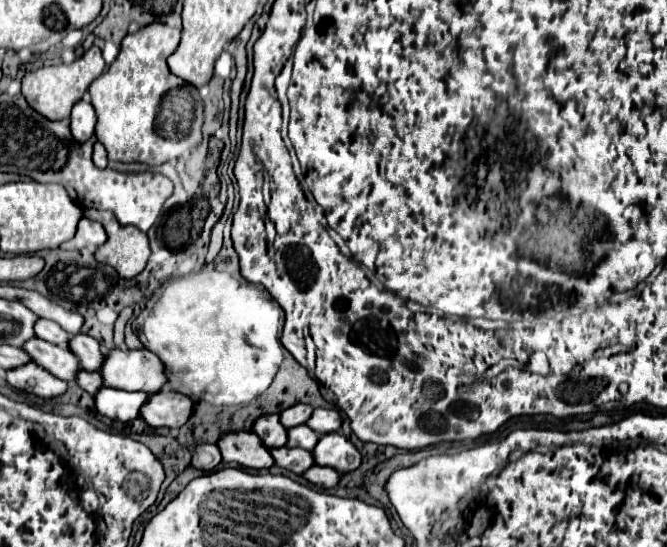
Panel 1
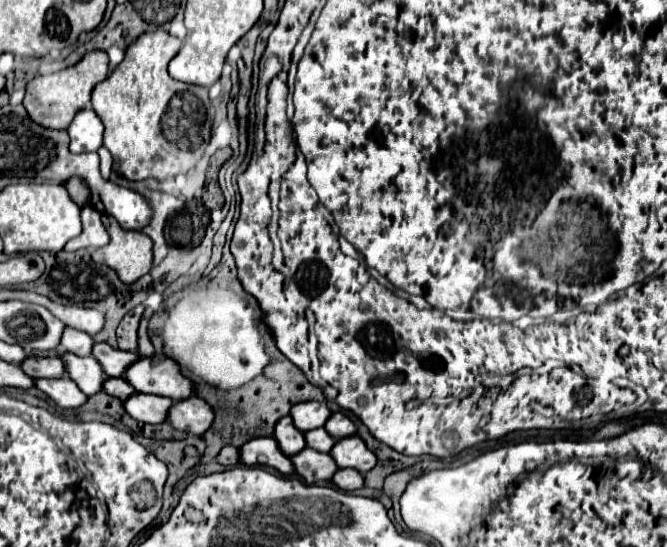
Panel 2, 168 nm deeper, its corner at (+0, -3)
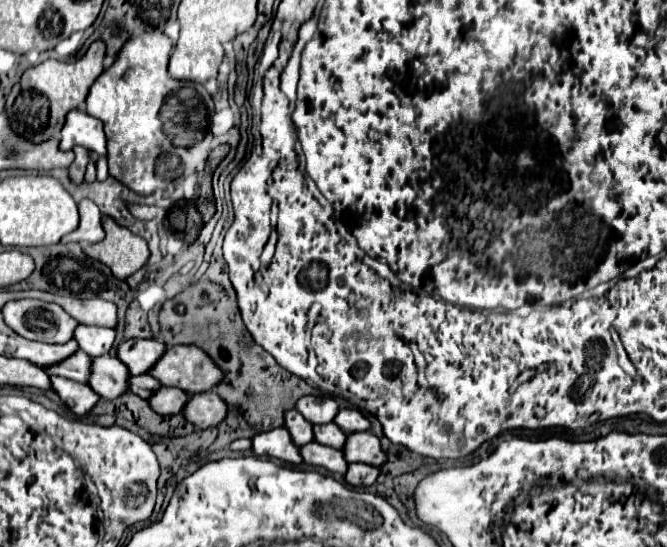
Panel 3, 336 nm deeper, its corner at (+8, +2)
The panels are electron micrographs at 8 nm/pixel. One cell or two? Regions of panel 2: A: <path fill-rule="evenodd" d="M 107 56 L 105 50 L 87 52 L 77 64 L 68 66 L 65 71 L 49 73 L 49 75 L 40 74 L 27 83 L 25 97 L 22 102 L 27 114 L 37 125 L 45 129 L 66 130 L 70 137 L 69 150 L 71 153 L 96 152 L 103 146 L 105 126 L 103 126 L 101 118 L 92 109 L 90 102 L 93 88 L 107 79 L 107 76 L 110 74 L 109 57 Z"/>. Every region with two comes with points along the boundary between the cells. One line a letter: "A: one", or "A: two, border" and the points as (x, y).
A: two, border (89, 105), (81, 108), (74, 115), (66, 129)

